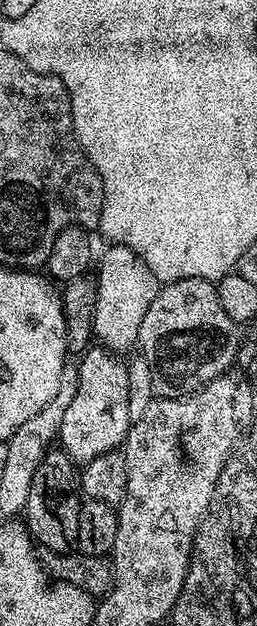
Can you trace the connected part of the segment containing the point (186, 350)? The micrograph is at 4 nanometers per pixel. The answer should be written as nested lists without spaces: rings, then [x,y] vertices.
[[[190,277],[164,283],[150,301],[146,317],[142,317],[138,340],[138,347],[144,350],[142,358],[150,365],[153,396],[180,399],[225,374],[240,351],[236,331],[238,324],[226,317],[213,280]]]

